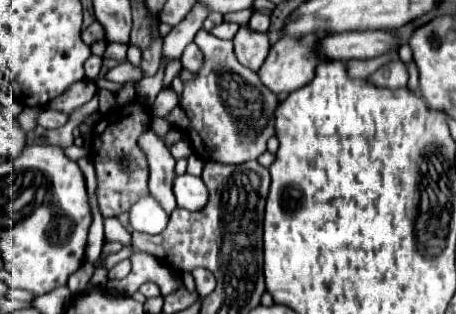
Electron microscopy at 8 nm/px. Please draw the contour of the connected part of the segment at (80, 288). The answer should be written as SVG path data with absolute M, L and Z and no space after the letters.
M89 263L82 265L75 273L73 273L67 282L67 286L72 294L81 293L86 289L86 285L91 279L94 267Z

